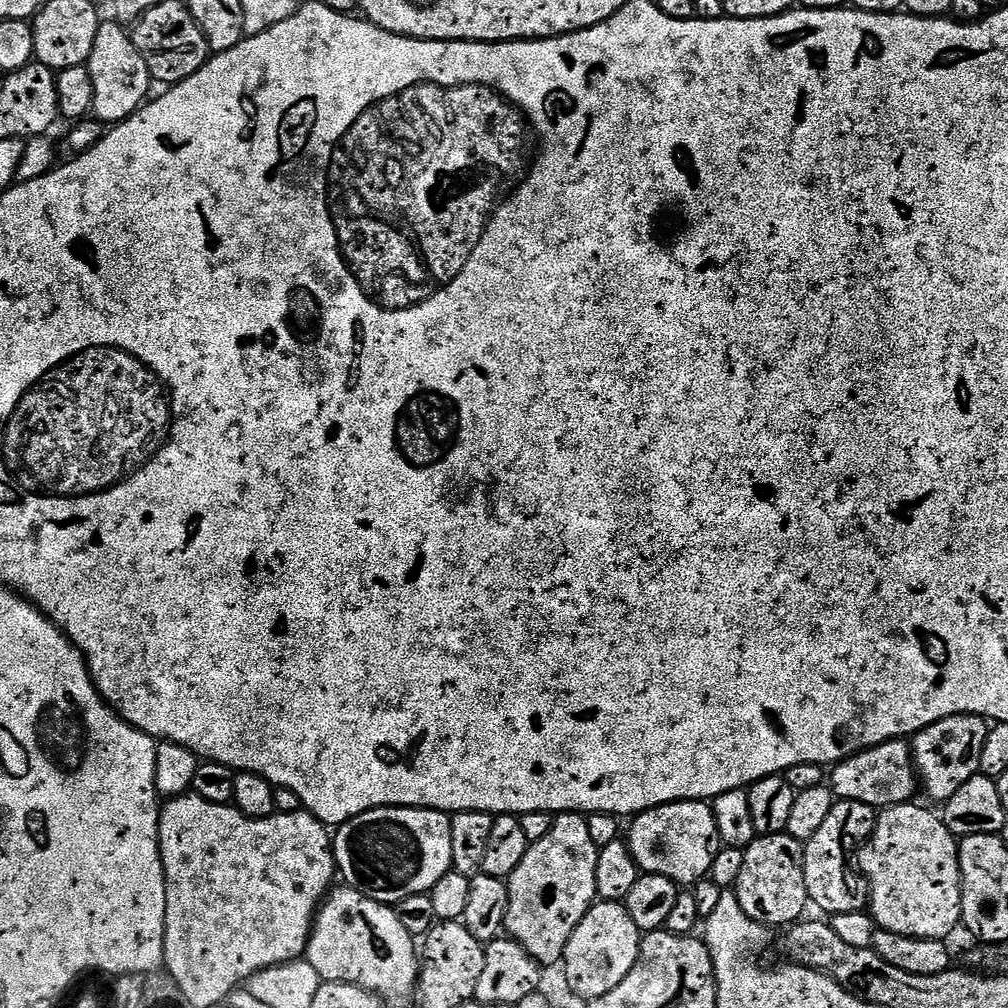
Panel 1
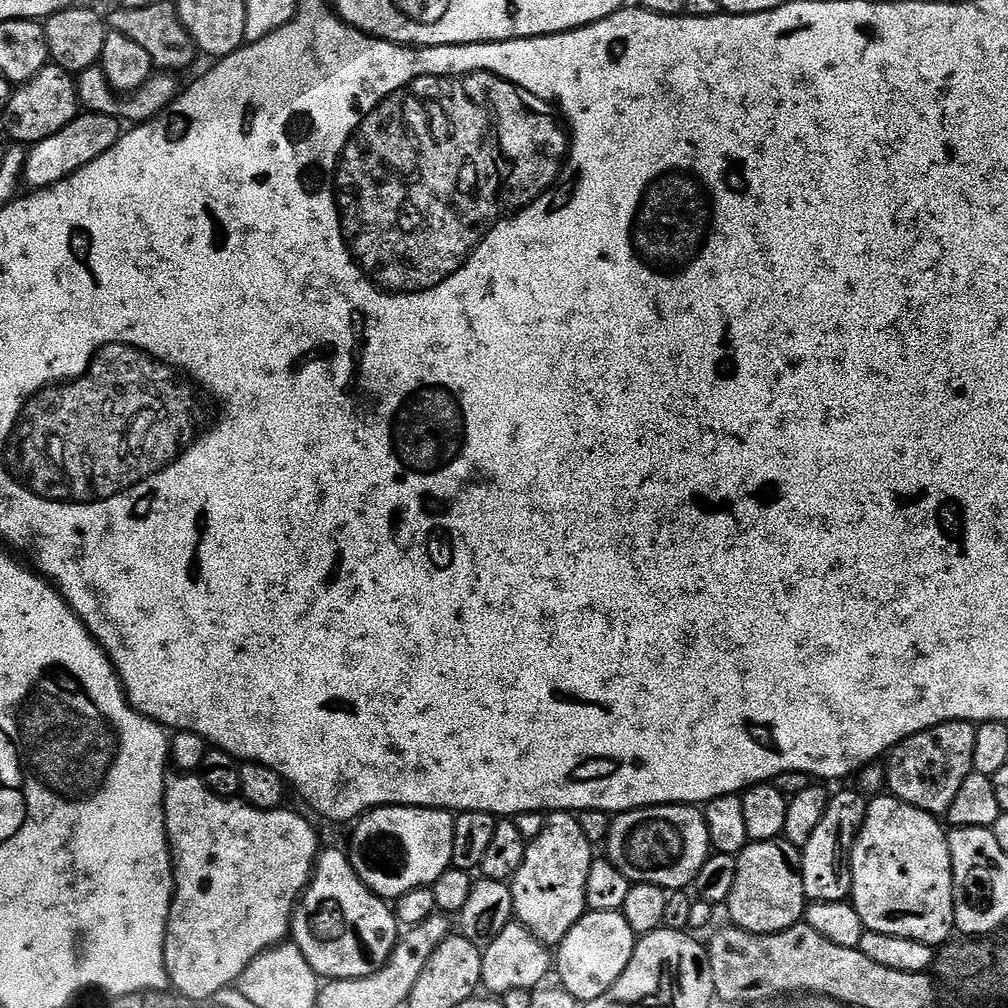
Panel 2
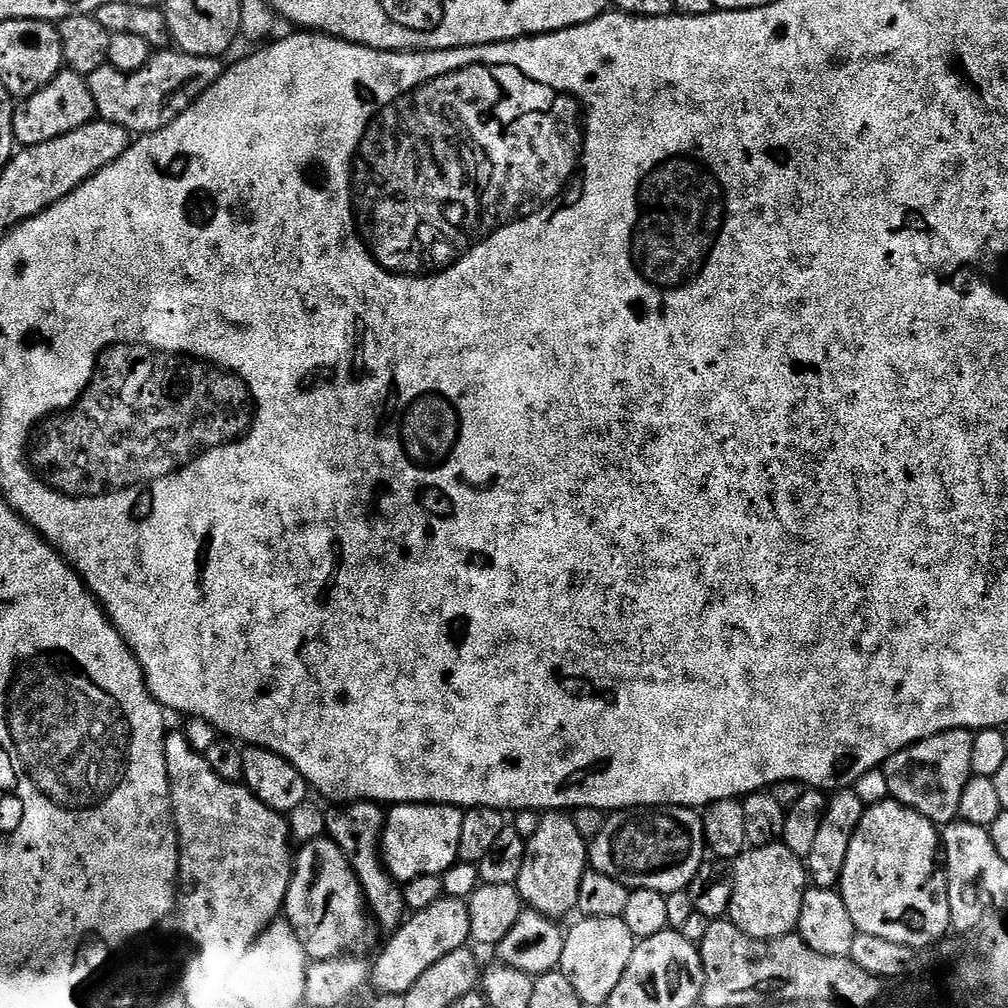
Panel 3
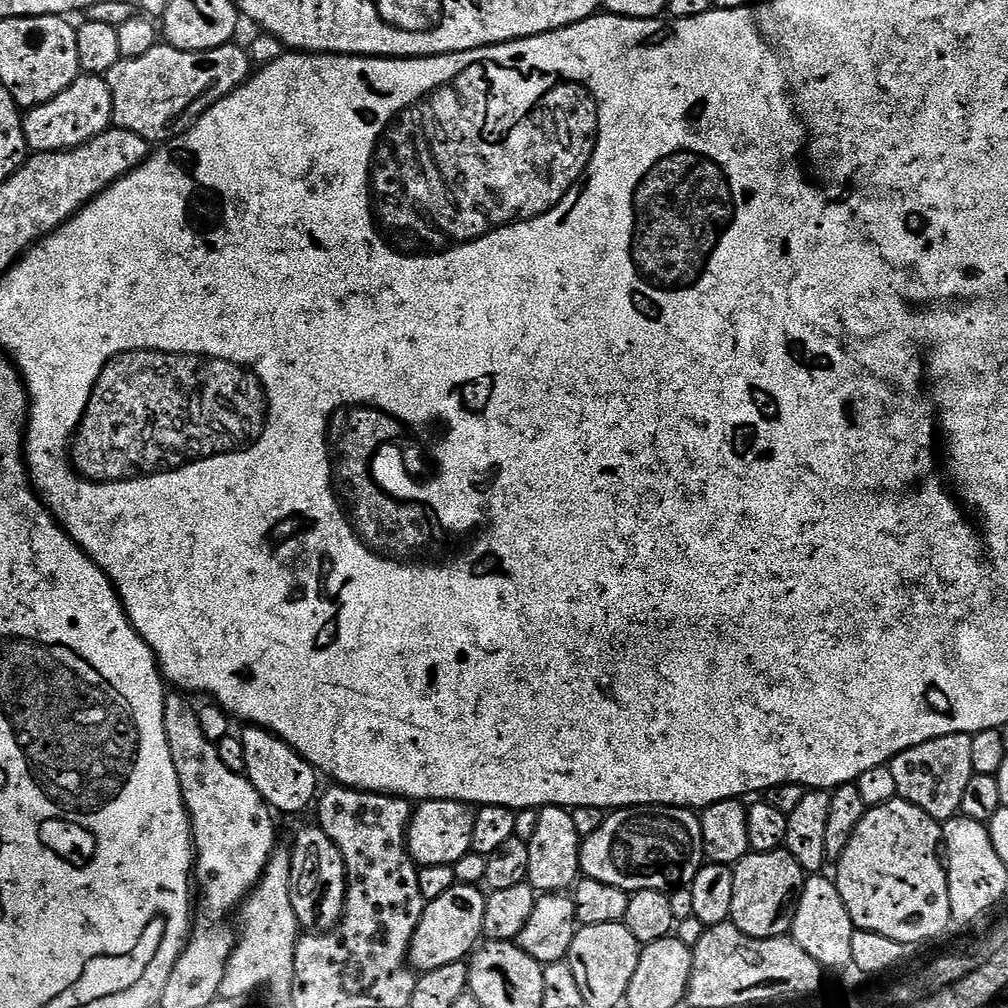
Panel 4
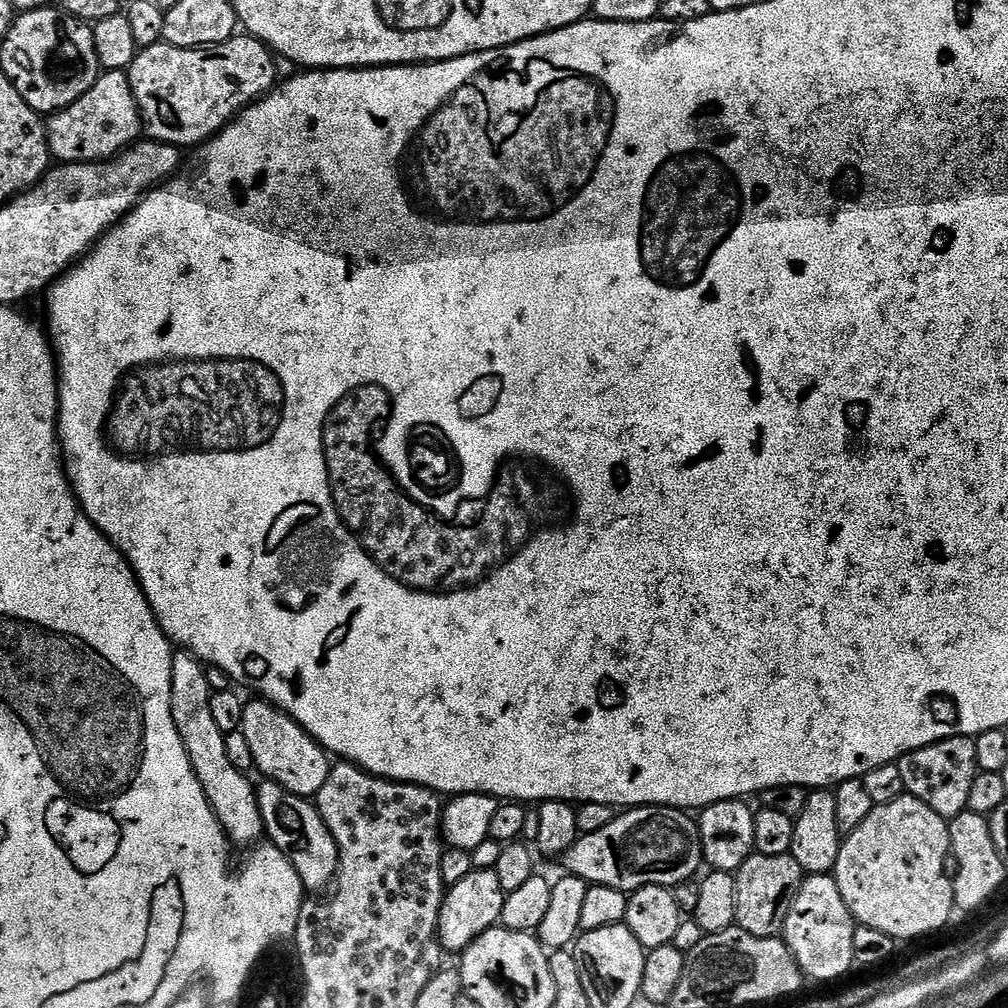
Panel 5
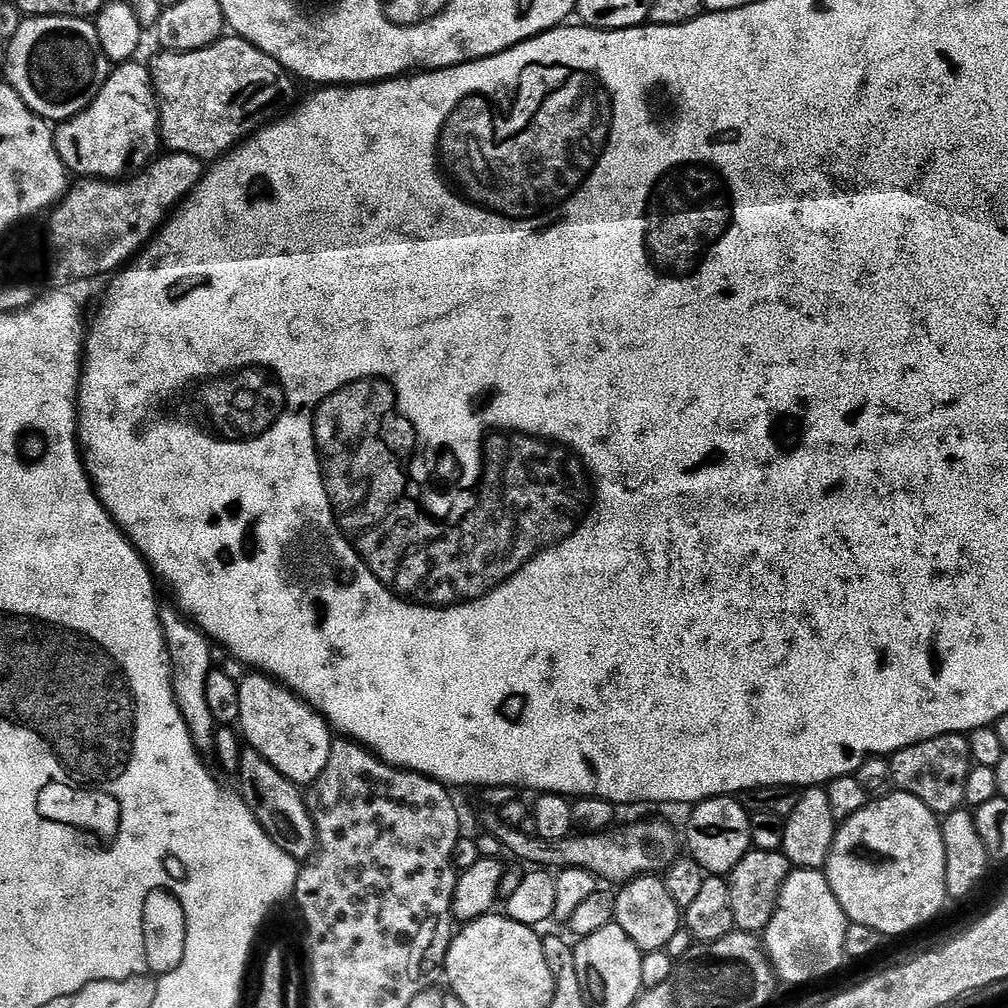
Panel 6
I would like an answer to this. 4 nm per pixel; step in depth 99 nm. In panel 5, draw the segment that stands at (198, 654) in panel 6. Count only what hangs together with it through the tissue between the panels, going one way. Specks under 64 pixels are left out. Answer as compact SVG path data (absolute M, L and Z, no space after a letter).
M183 650L173 655L170 714L174 720L177 737L184 747L184 754L190 758L192 775L199 782L201 793L208 799L209 809L216 815L233 845L252 846L265 835L262 814L256 801L256 788L248 781L249 777L234 770L230 758L226 758L226 734L218 730L218 726L214 726L214 718L210 718L210 698L213 689L208 688L208 676L204 671L205 665L195 656Z

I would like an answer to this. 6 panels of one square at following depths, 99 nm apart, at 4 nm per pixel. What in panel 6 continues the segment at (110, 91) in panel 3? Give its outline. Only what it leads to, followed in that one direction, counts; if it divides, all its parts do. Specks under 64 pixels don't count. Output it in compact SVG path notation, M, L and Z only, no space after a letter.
M228 34L209 48L193 52L161 51L159 55L150 64L150 73L158 105L158 136L162 144L164 140L163 147L167 151L185 152L197 158L219 158L241 143L249 130L259 129L265 122L279 117L293 103L293 77L279 62L270 58L270 54L258 50L241 36Z

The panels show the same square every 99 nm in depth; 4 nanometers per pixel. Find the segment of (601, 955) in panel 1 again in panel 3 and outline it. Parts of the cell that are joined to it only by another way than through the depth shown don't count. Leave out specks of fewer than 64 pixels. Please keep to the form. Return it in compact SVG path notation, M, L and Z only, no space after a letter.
M580 918L577 924L567 929L562 950L562 962L559 971L570 978L578 998L585 1006L603 1006L606 998L614 994L614 986L622 982L626 966L630 966L630 954L638 943L630 934L623 918Z

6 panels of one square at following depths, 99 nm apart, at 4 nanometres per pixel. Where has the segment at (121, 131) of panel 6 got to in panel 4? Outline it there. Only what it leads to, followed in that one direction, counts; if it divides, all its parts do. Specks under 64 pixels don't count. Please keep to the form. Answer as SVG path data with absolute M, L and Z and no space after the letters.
M81 74L77 80L70 82L70 86L66 86L66 90L62 90L62 94L58 94L58 98L50 98L50 102L42 102L23 113L24 137L33 153L77 148L113 127L113 110L110 86L103 76Z

